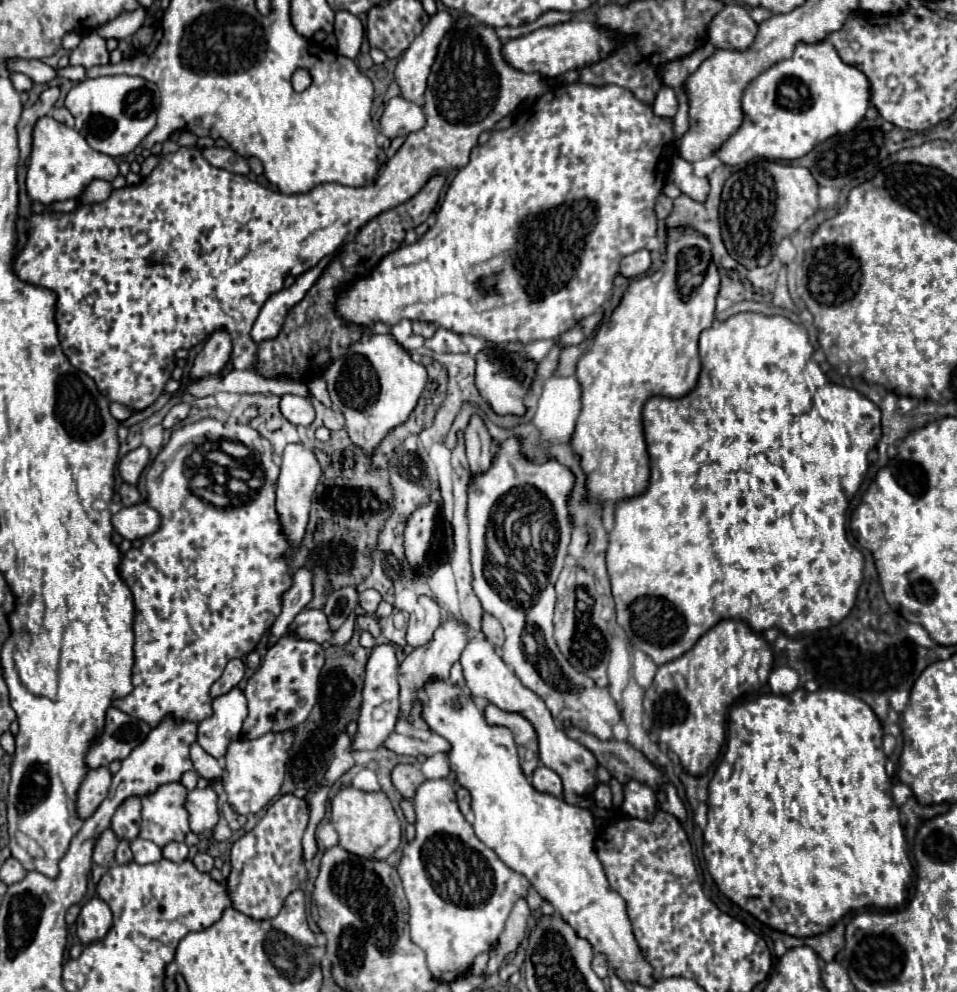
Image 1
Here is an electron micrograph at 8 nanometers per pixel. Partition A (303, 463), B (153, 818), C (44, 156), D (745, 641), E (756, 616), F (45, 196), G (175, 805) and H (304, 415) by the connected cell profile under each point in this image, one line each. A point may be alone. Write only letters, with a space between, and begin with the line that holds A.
A
B G
C F
D
E
H

